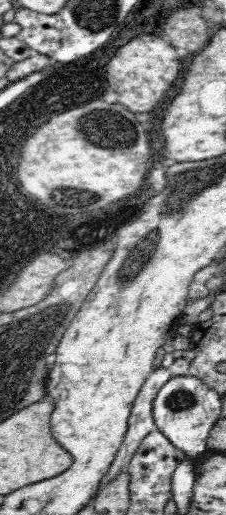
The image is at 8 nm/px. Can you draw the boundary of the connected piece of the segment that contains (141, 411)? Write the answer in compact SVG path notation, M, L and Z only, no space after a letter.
M153 369L150 376L144 381L141 390L138 392L127 421L127 430L119 450L115 455L112 465L108 467L106 475L100 481L102 484L112 481L122 470L126 469L142 439L156 429L154 418L152 418L153 401L158 391L170 379L172 379L169 369Z

